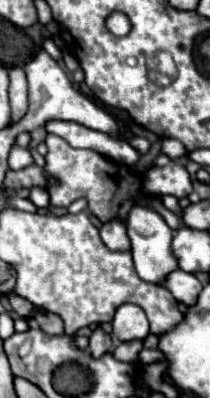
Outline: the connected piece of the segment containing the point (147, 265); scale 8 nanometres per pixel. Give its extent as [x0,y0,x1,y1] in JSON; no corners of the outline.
[126,206,178,284]

